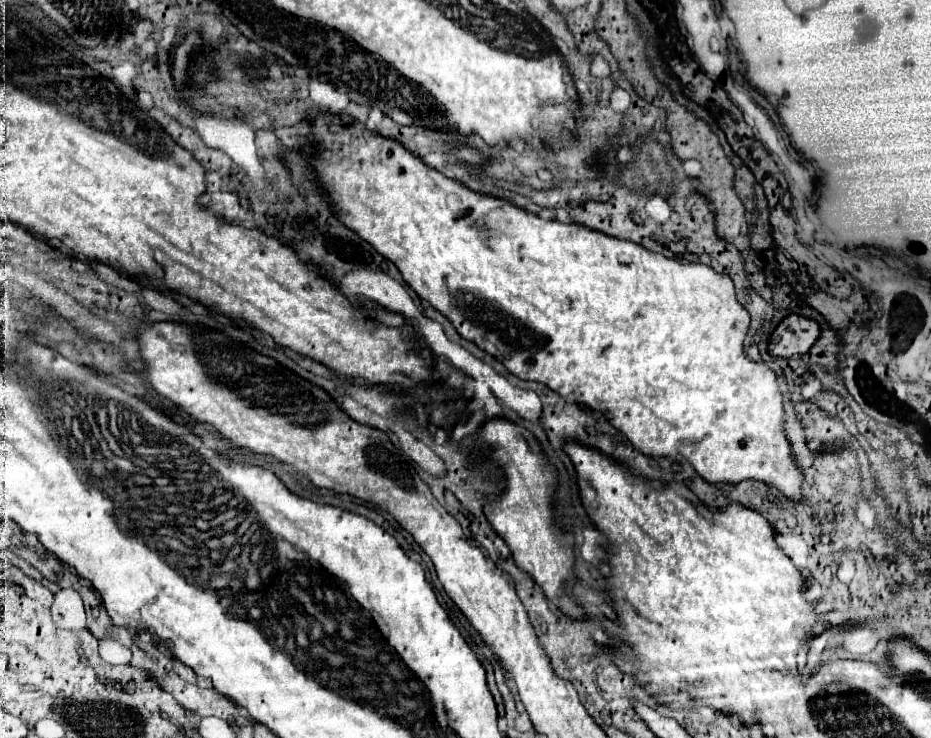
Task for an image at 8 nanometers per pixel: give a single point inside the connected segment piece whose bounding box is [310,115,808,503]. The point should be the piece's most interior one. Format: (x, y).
(657, 346)

